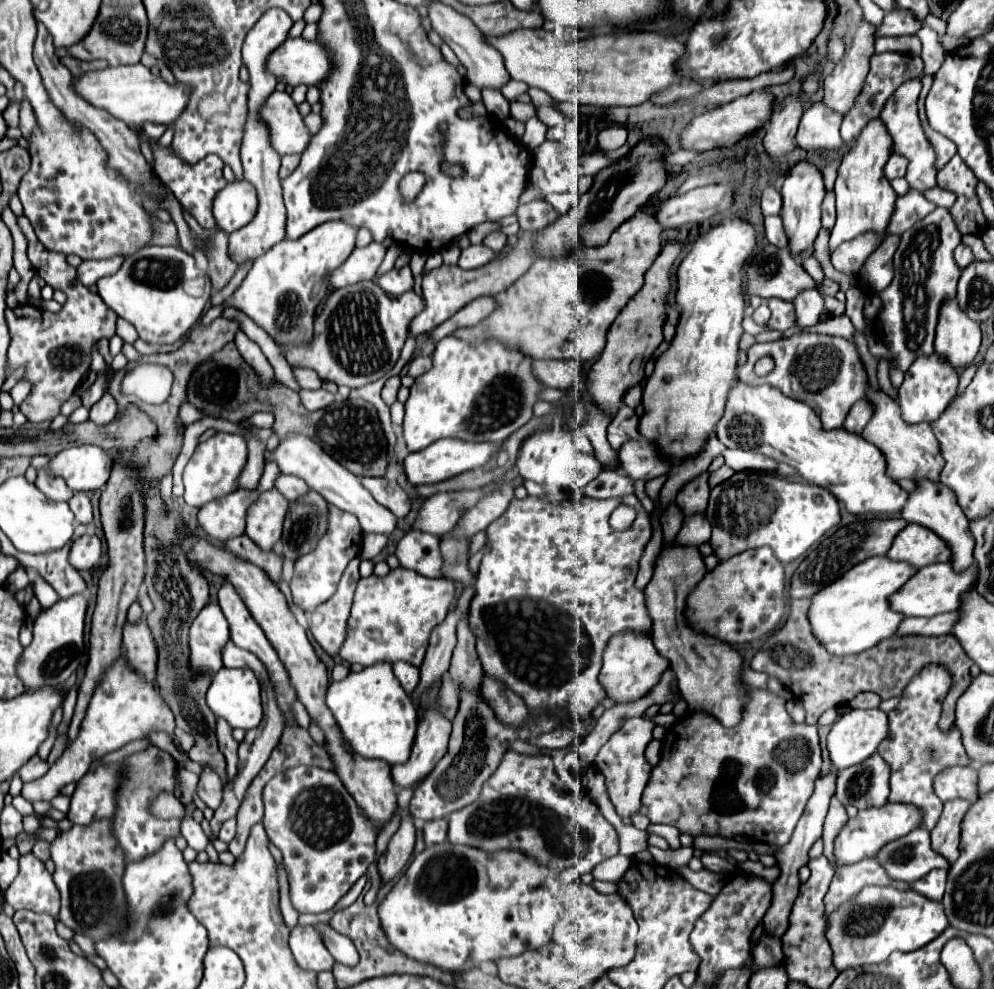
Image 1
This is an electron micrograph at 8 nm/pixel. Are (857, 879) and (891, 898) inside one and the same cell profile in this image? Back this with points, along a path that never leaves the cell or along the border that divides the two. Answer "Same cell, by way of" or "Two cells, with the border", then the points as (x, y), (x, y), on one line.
Two cells, with the border (827, 917), (838, 906), (846, 903), (846, 900), (852, 899), (865, 887), (894, 885), (902, 890), (910, 888)

